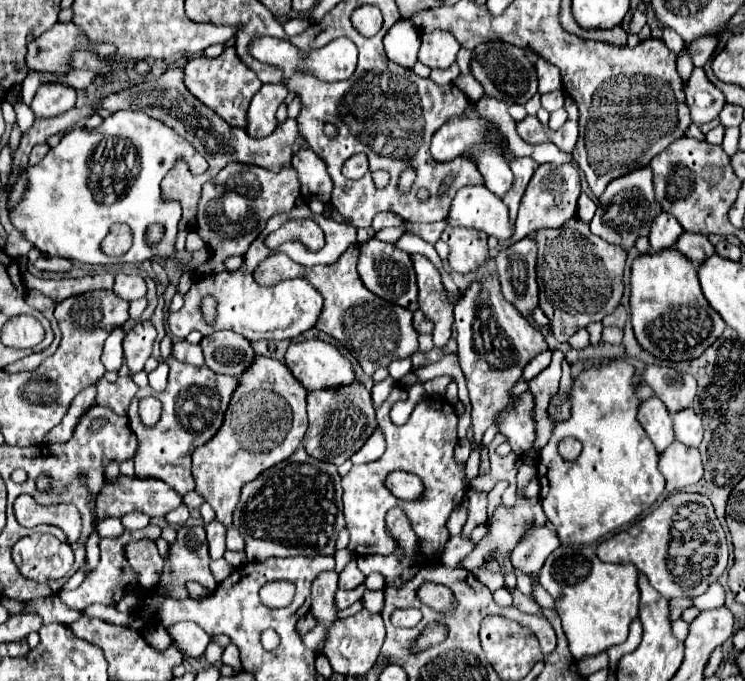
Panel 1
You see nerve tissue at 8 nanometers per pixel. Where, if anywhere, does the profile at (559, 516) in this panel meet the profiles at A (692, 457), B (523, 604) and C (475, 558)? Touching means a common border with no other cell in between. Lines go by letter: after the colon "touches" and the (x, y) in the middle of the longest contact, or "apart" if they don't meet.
A: touches (661, 472)
B: apart
C: touches (542, 508)

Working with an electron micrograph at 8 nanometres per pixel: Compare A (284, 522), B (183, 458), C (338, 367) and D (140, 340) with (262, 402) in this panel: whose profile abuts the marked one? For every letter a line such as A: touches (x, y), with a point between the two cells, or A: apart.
A: touches (259, 476)
B: touches (212, 437)
C: touches (295, 376)
D: apart

